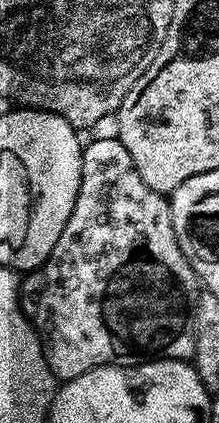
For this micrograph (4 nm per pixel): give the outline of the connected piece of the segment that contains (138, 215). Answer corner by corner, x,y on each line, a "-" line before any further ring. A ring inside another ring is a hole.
119,138
114,140
91,140
83,147
80,155
80,187
78,188
78,196
74,200
74,208
70,212
70,220
66,220
66,228
62,228
62,236
58,236
58,244
54,244
54,248
50,252
50,256
46,261
37,266
35,270
25,273
22,281
18,286
18,293
20,295
20,309
23,310
25,318
29,319
36,331
40,336
40,346
44,349
44,358
48,361
48,366
51,368
53,374
57,379
67,380
74,376
82,376
82,372
90,372
90,368
98,368
99,366
114,366
117,364
127,363
129,360
151,360
154,358
179,358
181,360
191,359
194,355
194,332
192,325
196,319
196,301
200,299
200,292
202,286
198,281
195,272
192,270
192,265
186,260
186,256
182,252
182,248
176,239
174,232
174,220
172,219
172,204
165,195
154,192
142,180
142,176
138,176
138,172
134,168
134,160
130,160
130,152
126,152
126,148
120,143

